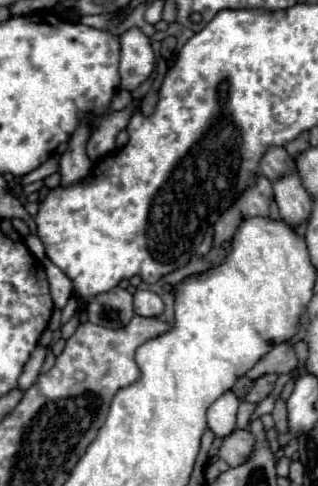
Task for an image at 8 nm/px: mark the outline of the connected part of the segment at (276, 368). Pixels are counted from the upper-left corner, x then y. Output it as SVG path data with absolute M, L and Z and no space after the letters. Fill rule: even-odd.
M280 343L264 359L260 359L260 363L256 363L252 371L248 371L248 377L258 379L260 375L266 375L266 373L282 375L282 373L290 373L296 365L298 365L298 357L294 347L288 343Z

